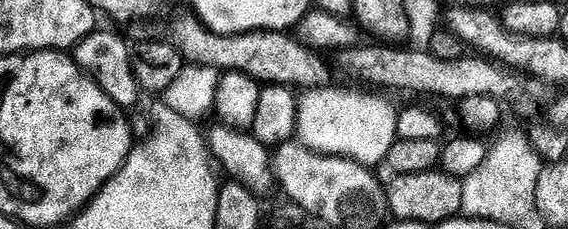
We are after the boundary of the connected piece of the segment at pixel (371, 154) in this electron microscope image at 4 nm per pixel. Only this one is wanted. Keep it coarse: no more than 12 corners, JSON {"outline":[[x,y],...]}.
{"outline":[[334,89],[301,95],[296,134],[367,168],[399,139],[395,107]]}

